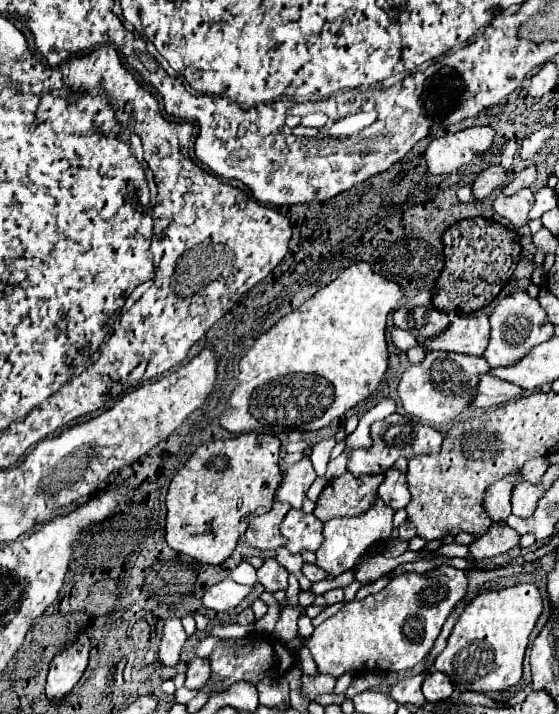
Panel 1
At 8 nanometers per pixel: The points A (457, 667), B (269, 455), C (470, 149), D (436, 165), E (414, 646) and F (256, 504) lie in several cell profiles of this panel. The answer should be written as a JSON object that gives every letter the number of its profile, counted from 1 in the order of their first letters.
{"A":1,"B":2,"C":3,"D":3,"E":4,"F":2}

